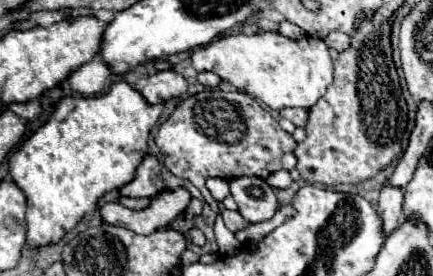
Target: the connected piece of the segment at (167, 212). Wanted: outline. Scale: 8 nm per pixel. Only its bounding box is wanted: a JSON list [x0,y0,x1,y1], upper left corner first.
[101,186,191,234]

